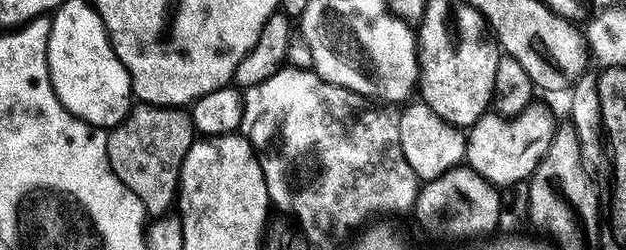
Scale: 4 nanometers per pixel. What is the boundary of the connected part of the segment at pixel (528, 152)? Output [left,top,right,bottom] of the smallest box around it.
[465,104,555,188]

